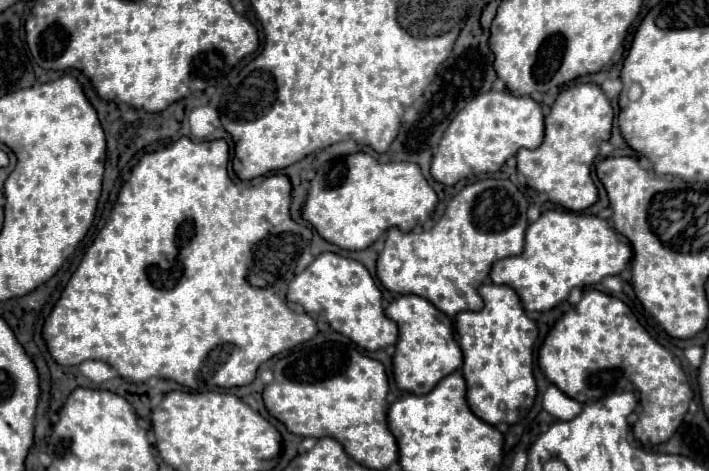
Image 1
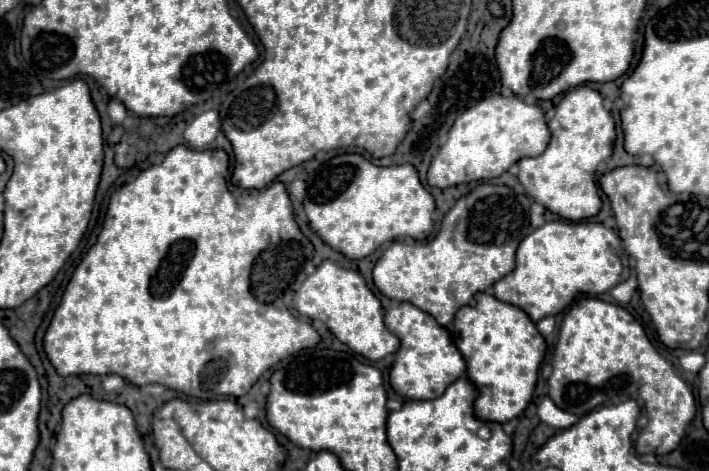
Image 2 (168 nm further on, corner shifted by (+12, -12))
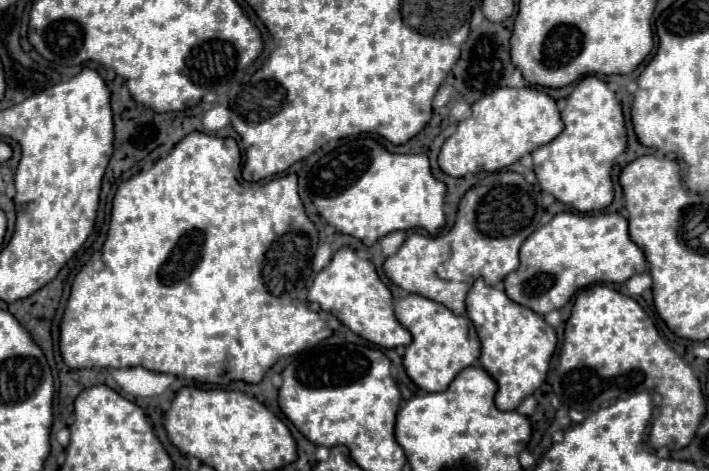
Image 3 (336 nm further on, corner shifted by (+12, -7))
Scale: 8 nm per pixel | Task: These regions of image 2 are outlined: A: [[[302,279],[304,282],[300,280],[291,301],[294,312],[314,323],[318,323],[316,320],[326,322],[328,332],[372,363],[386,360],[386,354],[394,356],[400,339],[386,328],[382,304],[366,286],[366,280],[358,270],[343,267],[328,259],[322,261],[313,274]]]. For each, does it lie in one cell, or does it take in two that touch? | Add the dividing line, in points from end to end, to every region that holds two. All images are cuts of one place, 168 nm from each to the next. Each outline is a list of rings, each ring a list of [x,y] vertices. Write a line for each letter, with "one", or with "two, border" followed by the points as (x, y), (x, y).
A: one

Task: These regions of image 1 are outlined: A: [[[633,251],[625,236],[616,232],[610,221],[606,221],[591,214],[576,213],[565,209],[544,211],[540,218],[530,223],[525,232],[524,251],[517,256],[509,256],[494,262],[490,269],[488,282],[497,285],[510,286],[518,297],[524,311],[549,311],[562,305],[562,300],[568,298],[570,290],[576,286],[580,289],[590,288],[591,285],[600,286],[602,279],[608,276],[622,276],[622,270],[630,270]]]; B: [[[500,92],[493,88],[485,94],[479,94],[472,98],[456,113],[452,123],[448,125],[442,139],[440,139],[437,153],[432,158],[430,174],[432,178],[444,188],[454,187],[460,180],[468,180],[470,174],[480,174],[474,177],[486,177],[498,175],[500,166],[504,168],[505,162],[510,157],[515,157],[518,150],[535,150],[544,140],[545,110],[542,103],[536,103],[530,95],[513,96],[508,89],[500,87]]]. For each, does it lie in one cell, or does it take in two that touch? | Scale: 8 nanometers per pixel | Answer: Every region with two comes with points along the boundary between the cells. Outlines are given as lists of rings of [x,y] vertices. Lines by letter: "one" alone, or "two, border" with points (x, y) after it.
A: one
B: one

